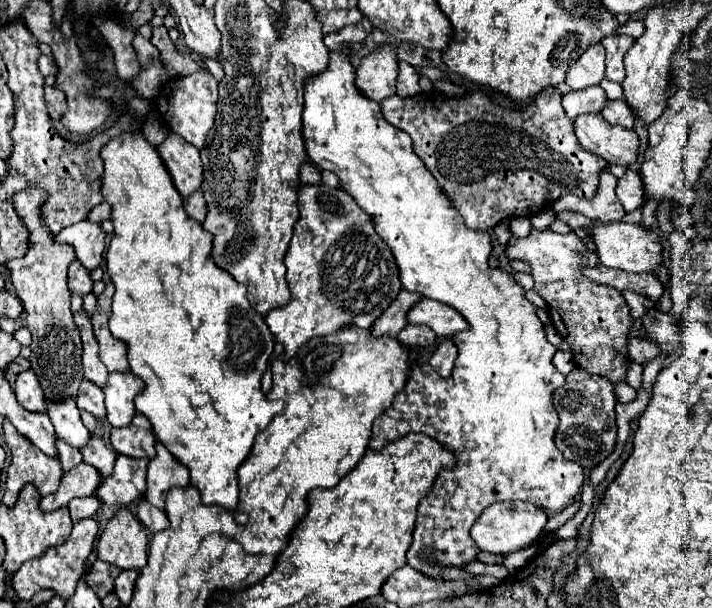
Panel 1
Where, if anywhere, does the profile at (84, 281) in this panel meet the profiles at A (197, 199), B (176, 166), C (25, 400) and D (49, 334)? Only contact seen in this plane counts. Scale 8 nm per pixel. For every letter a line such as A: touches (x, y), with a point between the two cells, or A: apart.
A: apart
B: apart
C: apart
D: touches (66, 278)

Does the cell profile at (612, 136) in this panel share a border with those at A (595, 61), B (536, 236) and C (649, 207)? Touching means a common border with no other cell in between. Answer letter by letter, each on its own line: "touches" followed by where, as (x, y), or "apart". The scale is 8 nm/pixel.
A: apart
B: apart
C: apart

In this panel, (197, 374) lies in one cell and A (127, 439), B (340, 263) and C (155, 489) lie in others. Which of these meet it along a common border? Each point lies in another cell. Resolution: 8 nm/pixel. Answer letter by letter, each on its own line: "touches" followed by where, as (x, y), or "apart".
A: touches (150, 423)
B: touches (268, 327)
C: touches (176, 459)

